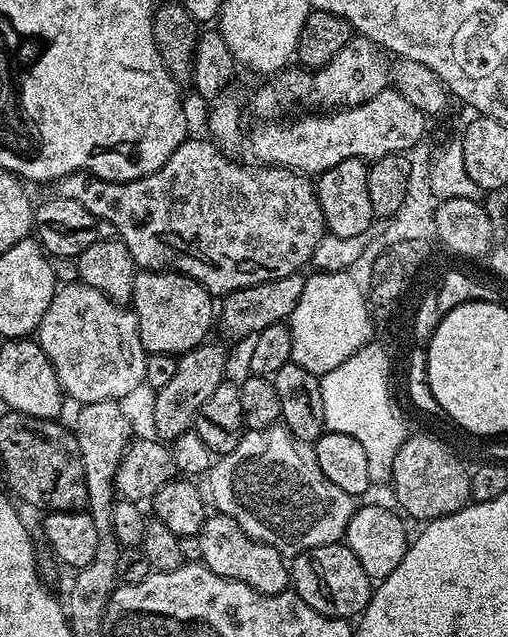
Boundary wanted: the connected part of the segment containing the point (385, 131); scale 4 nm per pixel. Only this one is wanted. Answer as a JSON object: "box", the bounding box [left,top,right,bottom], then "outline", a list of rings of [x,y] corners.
{"box":[252,88,426,176],"outline":[[[389,88],[383,90],[378,96],[374,96],[370,100],[366,100],[360,106],[346,106],[343,108],[333,109],[331,112],[308,112],[305,118],[296,118],[293,122],[289,120],[280,120],[275,124],[264,124],[260,131],[252,138],[252,154],[257,163],[267,164],[270,166],[279,166],[286,170],[295,170],[305,176],[319,176],[323,170],[334,168],[334,164],[342,164],[342,160],[350,160],[351,158],[363,158],[365,160],[375,160],[386,156],[387,154],[402,154],[411,151],[411,146],[416,146],[420,142],[420,137],[424,134],[424,122],[426,122],[426,115],[418,108],[414,108],[414,104],[410,104],[410,100],[406,100],[406,96],[402,96],[399,90]]]}

